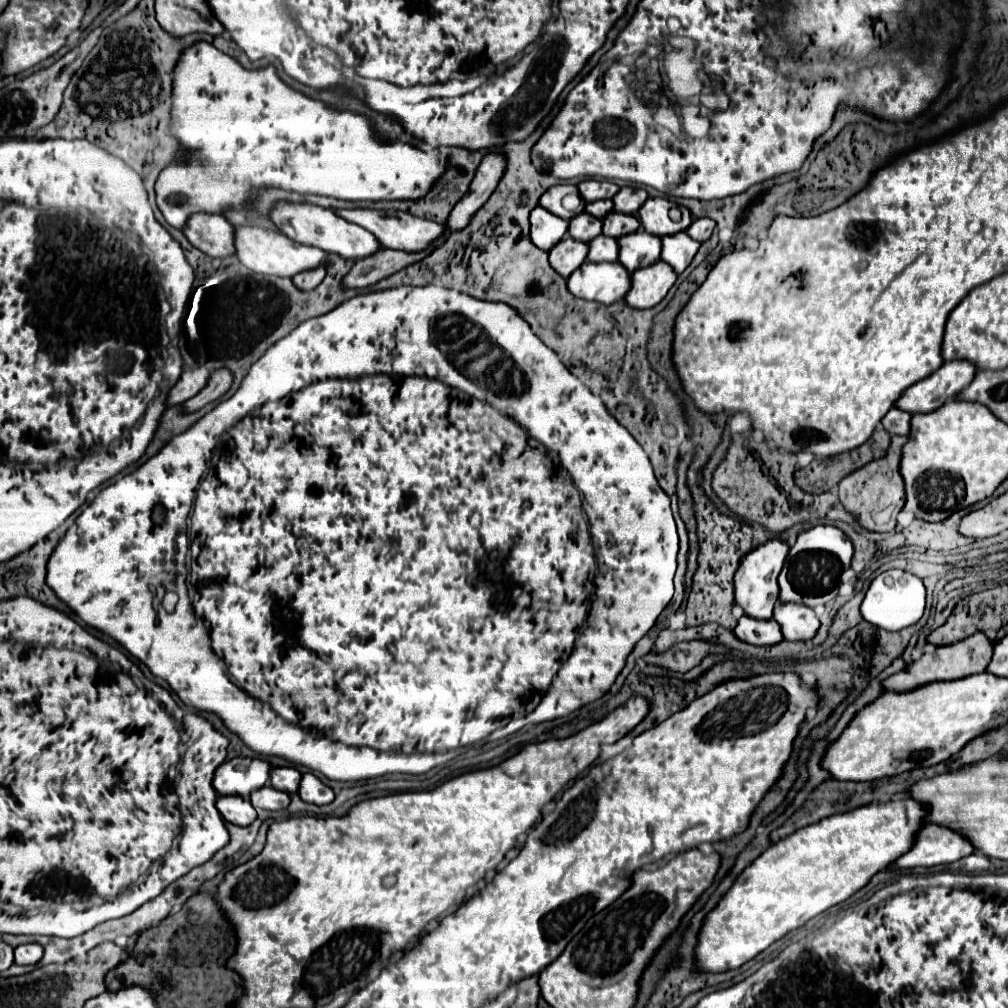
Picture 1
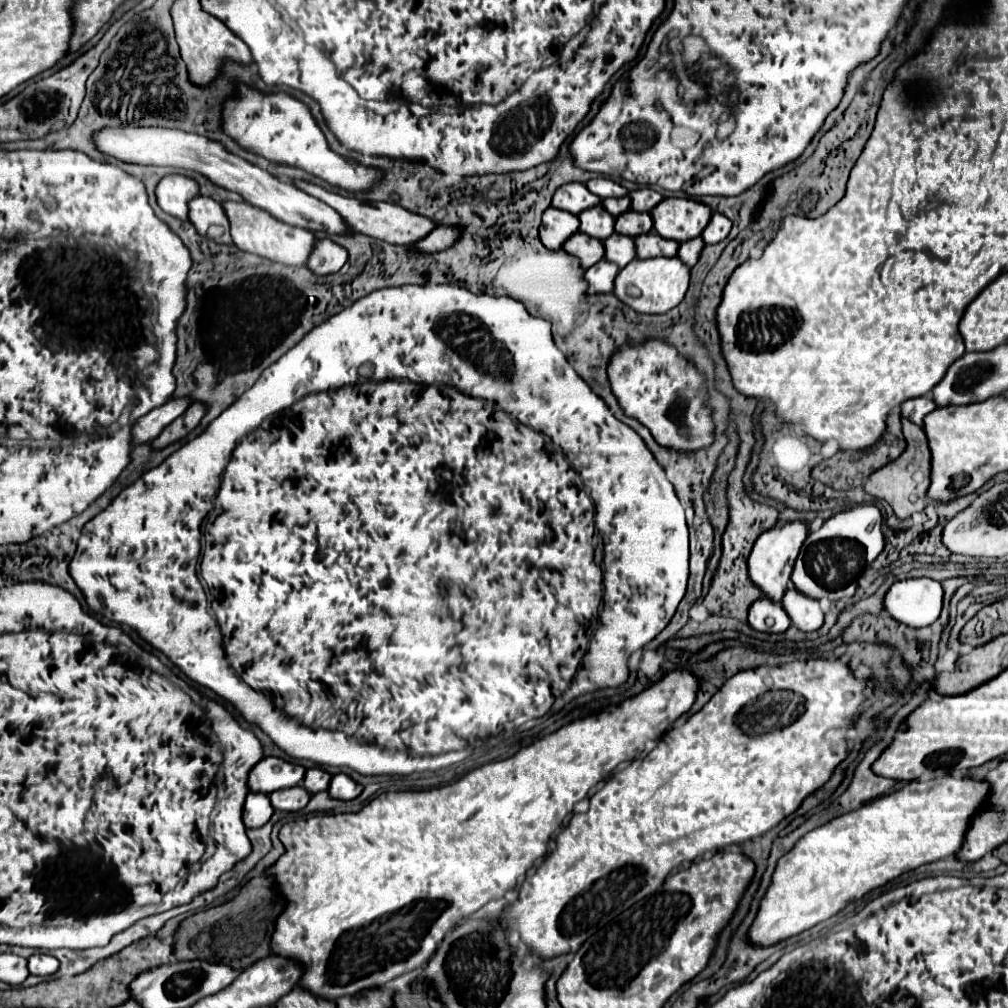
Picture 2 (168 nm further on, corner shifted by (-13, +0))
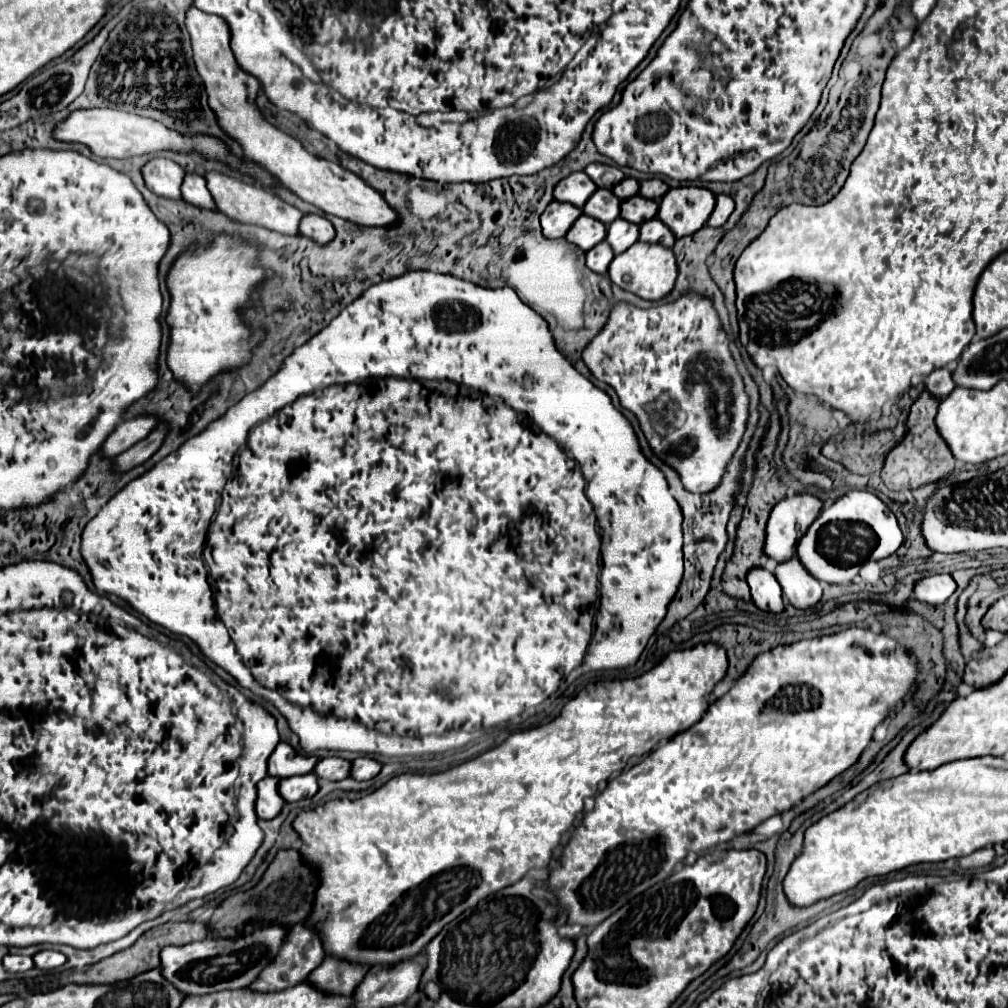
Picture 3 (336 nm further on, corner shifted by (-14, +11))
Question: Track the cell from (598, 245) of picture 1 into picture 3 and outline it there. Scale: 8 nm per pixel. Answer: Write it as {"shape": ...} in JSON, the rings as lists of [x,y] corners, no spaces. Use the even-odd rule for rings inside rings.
{"shape":[[[622,218],[614,220],[608,226],[608,234],[606,234],[606,242],[612,246],[614,254],[622,254],[624,250],[628,250],[634,242],[638,240],[638,226],[630,224]]]}

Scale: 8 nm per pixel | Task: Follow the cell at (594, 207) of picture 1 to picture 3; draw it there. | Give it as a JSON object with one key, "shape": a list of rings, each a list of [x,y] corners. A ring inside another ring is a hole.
{"shape":[[[624,178],[622,182],[618,182],[618,186],[612,188],[612,192],[620,198],[620,200],[626,200],[626,198],[632,198],[638,194],[638,180],[634,178]]]}

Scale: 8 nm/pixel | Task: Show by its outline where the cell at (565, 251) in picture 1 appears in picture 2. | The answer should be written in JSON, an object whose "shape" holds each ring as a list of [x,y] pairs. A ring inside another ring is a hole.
{"shape":[[[577,233],[573,237],[569,237],[569,241],[565,241],[563,249],[569,253],[569,255],[575,255],[581,259],[581,265],[585,269],[589,269],[591,265],[595,265],[597,261],[603,259],[603,241],[601,239],[595,239],[595,237],[589,237],[585,233]]]}

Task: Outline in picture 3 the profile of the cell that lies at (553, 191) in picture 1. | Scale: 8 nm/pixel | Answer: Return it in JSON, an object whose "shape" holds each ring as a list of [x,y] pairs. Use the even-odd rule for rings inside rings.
{"shape":[[[574,172],[554,186],[554,198],[558,202],[568,202],[582,208],[586,200],[594,194],[594,190],[594,182],[584,172]]]}

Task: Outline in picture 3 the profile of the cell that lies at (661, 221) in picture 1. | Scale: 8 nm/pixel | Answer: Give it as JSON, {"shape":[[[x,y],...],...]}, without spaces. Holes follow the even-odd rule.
{"shape":[[[680,186],[670,188],[658,208],[658,218],[674,232],[676,238],[700,230],[714,210],[714,194],[708,188]]]}

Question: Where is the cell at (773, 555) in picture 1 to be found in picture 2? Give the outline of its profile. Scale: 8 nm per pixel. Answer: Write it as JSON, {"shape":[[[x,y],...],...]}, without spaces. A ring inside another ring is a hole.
{"shape":[[[789,521],[781,527],[773,527],[773,529],[767,529],[757,541],[755,541],[755,547],[749,555],[749,575],[751,575],[751,581],[763,591],[763,595],[771,601],[781,601],[785,589],[787,589],[787,581],[791,577],[791,571],[793,571],[793,563],[799,555],[799,549],[805,541],[809,533],[809,527],[807,523],[803,521]]]}

